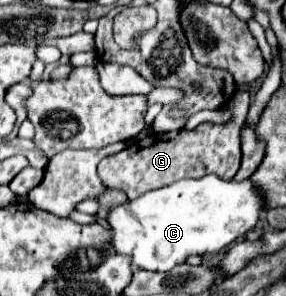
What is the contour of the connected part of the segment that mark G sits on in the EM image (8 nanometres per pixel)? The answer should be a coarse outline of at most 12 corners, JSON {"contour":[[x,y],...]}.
{"contour":[[249,91],[227,125],[149,135],[105,157],[97,175],[129,199],[185,177],[231,181]]}

